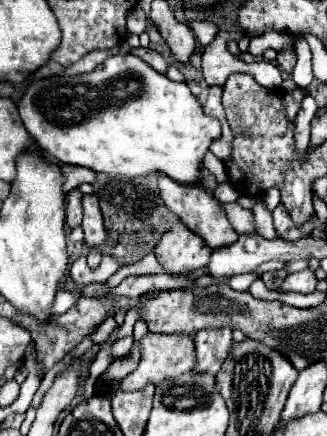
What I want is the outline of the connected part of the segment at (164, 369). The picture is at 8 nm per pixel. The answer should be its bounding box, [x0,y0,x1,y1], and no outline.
[120,332,196,392]

